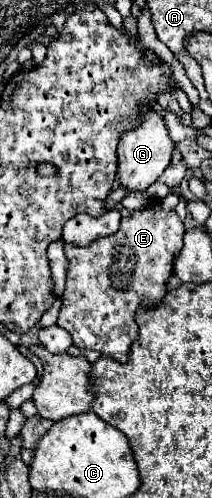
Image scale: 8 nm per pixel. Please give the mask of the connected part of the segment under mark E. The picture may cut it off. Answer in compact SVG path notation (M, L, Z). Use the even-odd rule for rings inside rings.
M154 201L148 207L134 211L130 219L122 219L120 231L116 235L94 239L86 247L66 245L66 257L70 261L70 267L56 325L72 335L72 343L76 347L94 349L104 357L110 357L118 363L126 363L130 345L136 341L134 315L140 307L156 307L168 293L166 283L172 275L174 257L180 253L182 235L184 223L180 221L180 217L174 211L164 211L160 203Z

